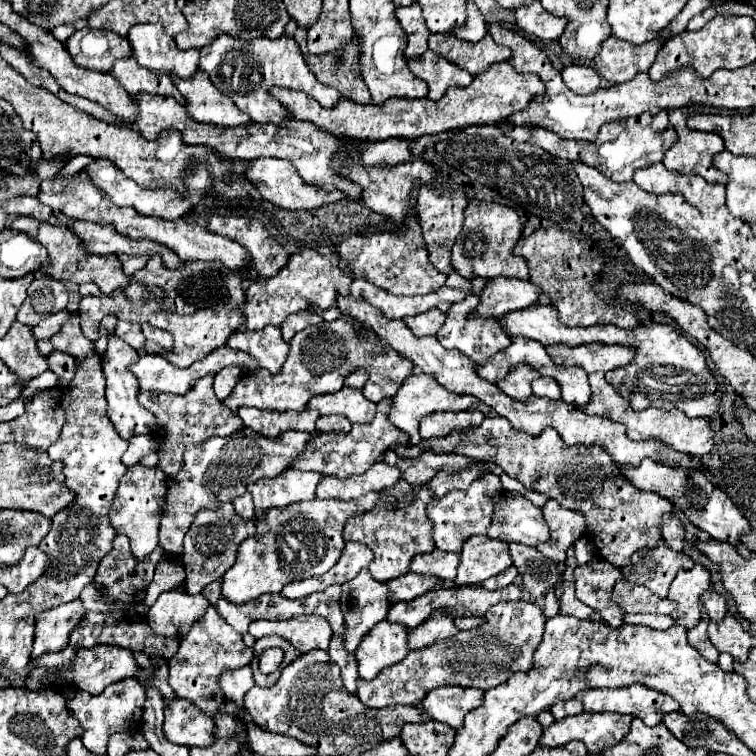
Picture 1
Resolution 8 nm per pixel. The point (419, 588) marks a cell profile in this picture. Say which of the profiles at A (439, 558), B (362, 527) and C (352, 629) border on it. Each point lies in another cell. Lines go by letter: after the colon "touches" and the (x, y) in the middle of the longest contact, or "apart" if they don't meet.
A: touches (428, 575)
B: touches (397, 576)
C: touches (387, 593)

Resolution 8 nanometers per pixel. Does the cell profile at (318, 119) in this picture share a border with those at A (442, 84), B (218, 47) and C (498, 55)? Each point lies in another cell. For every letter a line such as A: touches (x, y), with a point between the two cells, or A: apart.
A: touches (447, 90)
B: touches (299, 91)
C: touches (490, 67)

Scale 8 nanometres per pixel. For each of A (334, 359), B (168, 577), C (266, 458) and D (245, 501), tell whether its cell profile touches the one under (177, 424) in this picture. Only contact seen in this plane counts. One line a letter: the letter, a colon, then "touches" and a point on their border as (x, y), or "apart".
A: touches (228, 407)
B: apart
C: touches (200, 443)
D: apart

